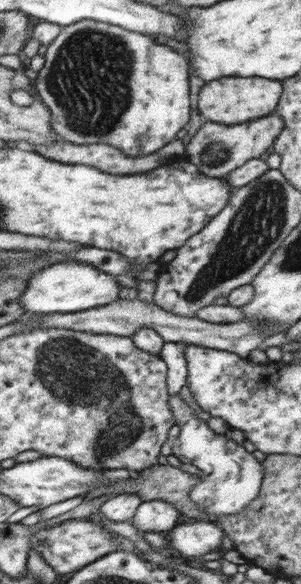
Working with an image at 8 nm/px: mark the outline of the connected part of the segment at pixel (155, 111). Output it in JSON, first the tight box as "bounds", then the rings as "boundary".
{"bounds":[34,19,192,157],"boundary":[[[86,19],[72,25],[63,26],[62,33],[48,46],[45,59],[44,69],[34,79],[34,84],[39,93],[38,97],[42,97],[44,103],[48,103],[48,107],[52,107],[52,115],[56,115],[56,133],[60,137],[72,141],[72,143],[78,143],[78,145],[110,143],[114,147],[120,147],[124,153],[128,153],[132,157],[142,157],[142,155],[150,155],[158,149],[162,149],[164,145],[174,141],[176,135],[190,123],[190,113],[192,113],[190,101],[192,99],[190,99],[190,65],[188,65],[188,59],[184,55],[176,53],[172,47],[158,44],[152,36],[130,31],[128,28],[112,25],[111,23]]]}

